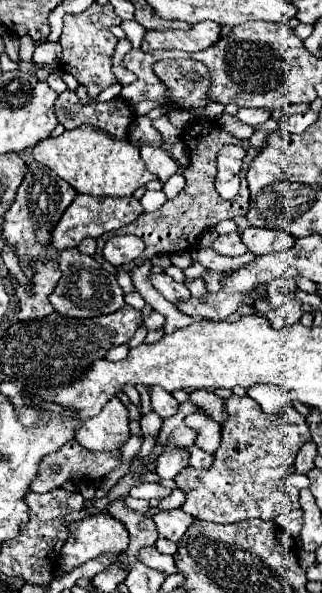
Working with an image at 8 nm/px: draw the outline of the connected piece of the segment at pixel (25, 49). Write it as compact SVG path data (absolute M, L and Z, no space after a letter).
M30 35L20 37L20 59L22 61L30 61L34 49L36 49L36 41Z

